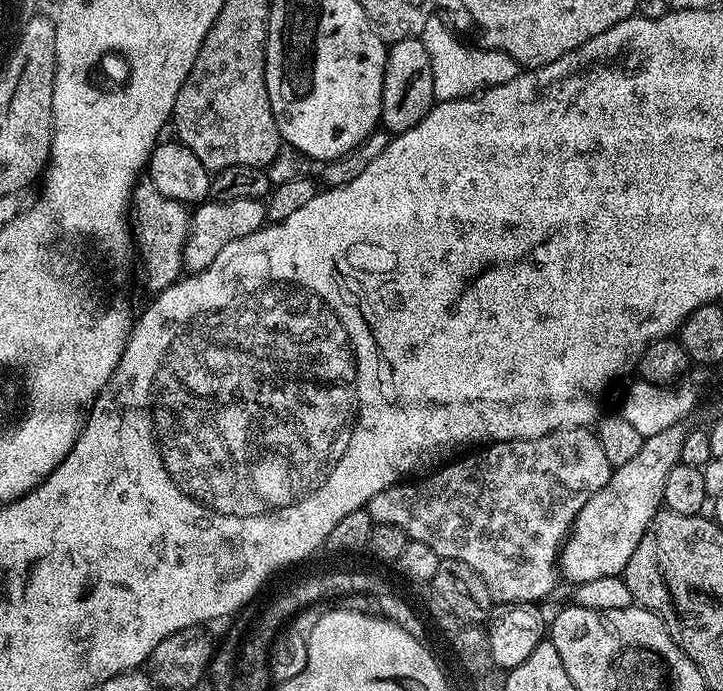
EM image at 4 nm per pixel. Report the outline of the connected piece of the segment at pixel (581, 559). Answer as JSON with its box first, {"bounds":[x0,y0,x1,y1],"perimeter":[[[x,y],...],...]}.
{"bounds":[558,423,689,585],"perimeter":[[[683,423],[666,426],[658,434],[645,436],[642,450],[630,458],[626,466],[612,469],[612,476],[582,506],[558,552],[558,572],[573,580],[573,585],[591,582],[594,578],[620,576],[626,570],[642,534],[656,513],[661,511],[666,490],[666,477],[680,463],[682,442],[686,442],[689,429]]]}

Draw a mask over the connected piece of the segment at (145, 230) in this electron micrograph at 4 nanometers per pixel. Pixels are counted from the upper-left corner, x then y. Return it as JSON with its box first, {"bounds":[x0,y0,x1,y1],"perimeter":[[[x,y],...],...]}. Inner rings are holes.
{"bounds":[134,178,189,293],"perimeter":[[[144,178],[137,183],[134,189],[134,240],[138,245],[139,259],[140,256],[144,259],[149,293],[161,292],[181,279],[189,219],[189,209],[163,196],[151,180]]]}

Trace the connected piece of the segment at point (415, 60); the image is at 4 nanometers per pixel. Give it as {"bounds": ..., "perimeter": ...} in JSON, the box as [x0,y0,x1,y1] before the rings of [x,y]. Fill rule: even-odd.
{"bounds":[380,36,435,134],"perimeter":[[[407,36],[402,42],[391,45],[384,67],[380,124],[392,134],[410,130],[426,118],[435,100],[434,74],[430,70],[430,54],[426,54],[426,46],[415,36]]]}

